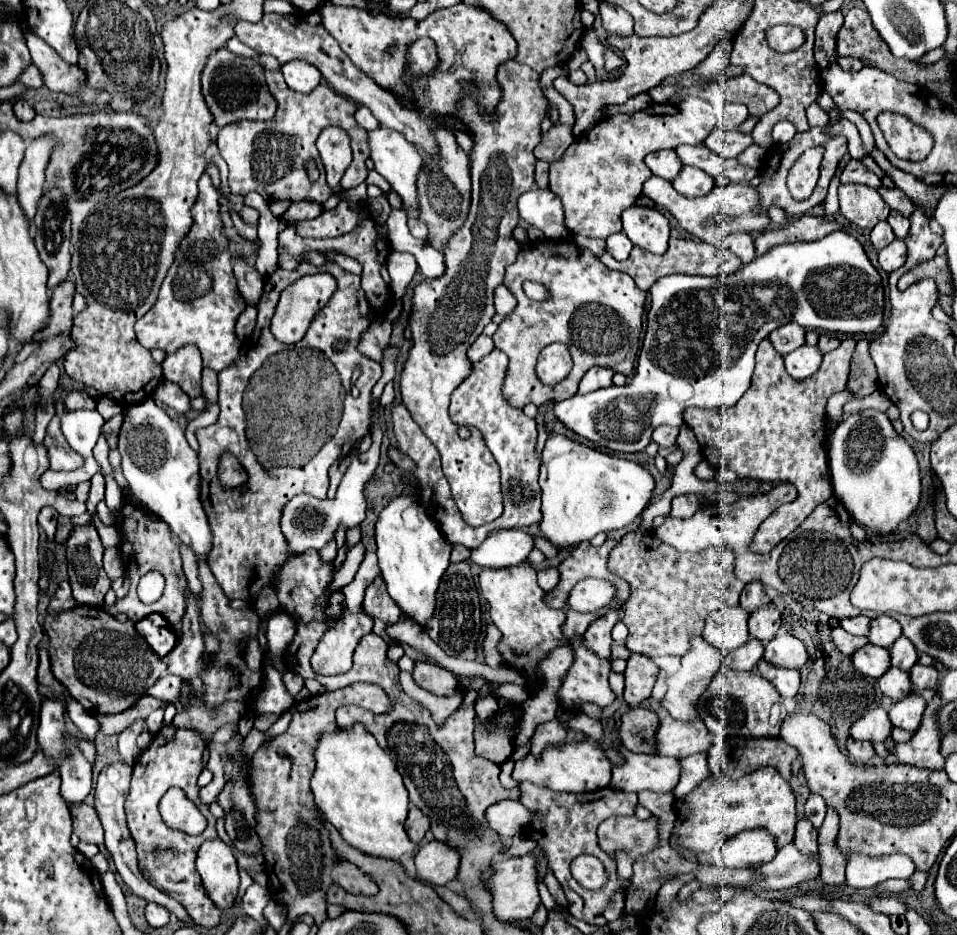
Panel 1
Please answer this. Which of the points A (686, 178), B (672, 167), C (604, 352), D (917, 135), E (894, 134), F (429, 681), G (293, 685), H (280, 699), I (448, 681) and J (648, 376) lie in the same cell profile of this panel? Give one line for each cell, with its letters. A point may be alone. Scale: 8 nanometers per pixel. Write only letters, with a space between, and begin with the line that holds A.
A
B
C
D E
F I
G
H
J

